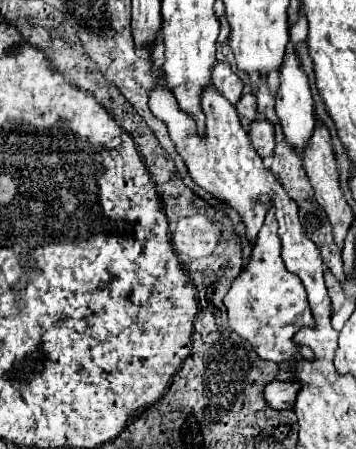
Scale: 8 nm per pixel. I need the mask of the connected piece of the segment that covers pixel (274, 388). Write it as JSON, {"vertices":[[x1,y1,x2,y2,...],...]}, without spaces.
{"vertices":[[271,381,267,387,265,387,265,399,269,403,271,409,293,409,293,403,297,399,297,393,299,393,301,385,295,383,295,381]]}

